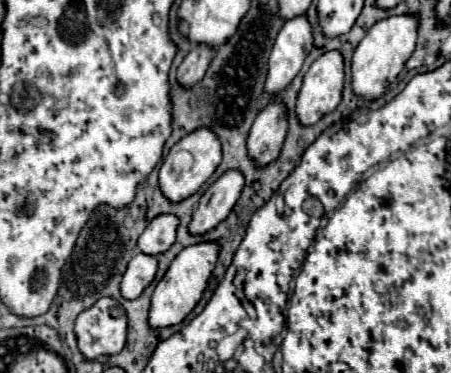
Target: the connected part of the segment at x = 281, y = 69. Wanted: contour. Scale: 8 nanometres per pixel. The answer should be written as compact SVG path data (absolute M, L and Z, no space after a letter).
M305 16L287 20L277 34L269 54L269 72L265 78L265 92L279 96L291 80L299 74L305 56L313 48L313 30Z

